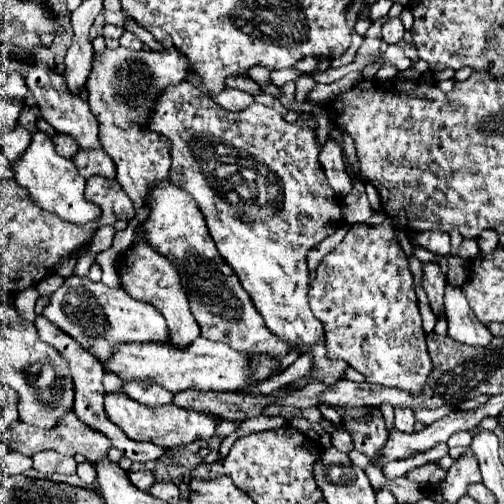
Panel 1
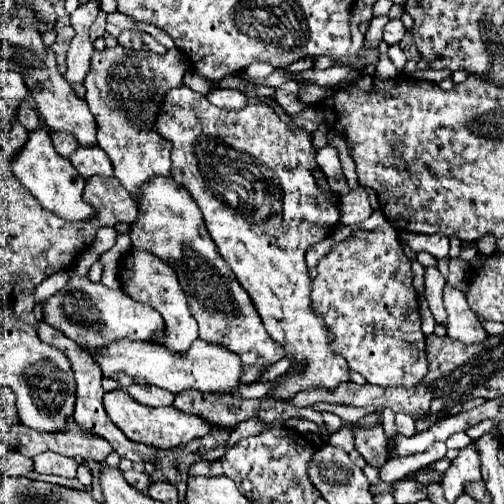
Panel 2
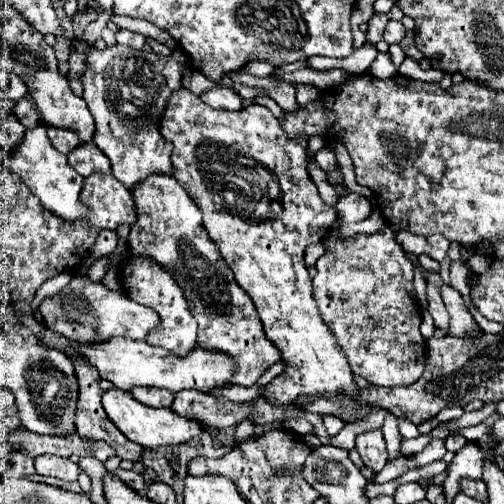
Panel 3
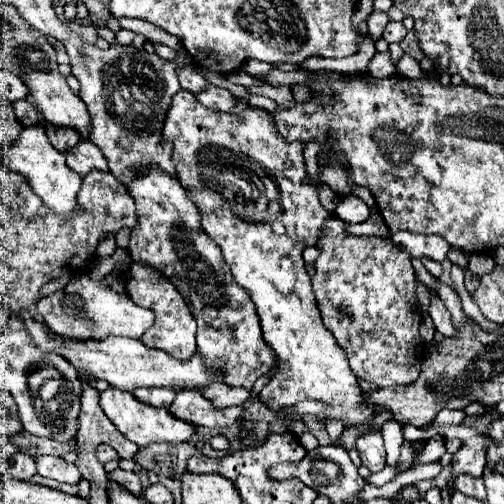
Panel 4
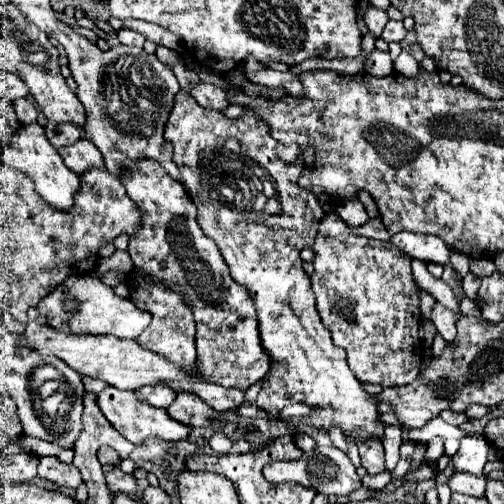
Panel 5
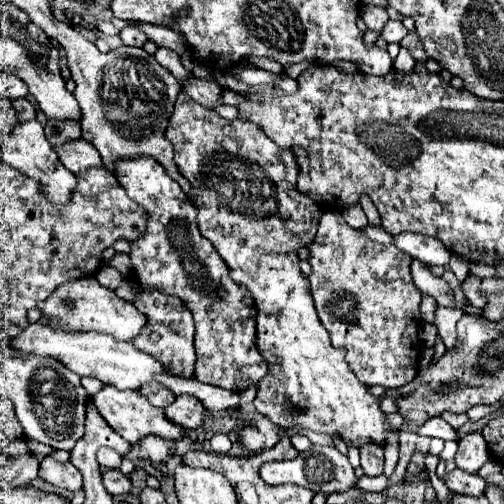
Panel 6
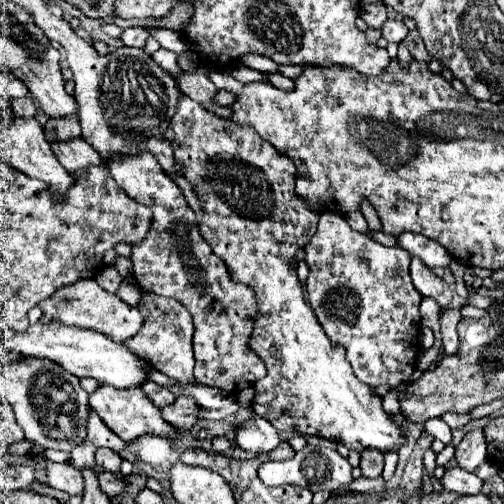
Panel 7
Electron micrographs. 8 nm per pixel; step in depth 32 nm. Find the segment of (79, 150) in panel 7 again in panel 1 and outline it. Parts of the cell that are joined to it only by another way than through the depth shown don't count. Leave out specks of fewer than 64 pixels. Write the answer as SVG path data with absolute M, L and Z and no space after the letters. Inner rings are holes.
M80 150L74 156L74 164L82 178L92 176L104 176L108 180L116 178L116 166L112 164L112 158L104 150Z

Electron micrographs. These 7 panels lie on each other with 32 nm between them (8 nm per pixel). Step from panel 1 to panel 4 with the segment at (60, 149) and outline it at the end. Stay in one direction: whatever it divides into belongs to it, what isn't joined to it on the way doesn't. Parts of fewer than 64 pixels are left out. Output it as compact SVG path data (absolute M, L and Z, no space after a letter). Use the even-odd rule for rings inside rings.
M46 124L46 134L52 146L60 152L66 152L66 148L74 148L80 142L80 134L72 128L58 128L52 124Z

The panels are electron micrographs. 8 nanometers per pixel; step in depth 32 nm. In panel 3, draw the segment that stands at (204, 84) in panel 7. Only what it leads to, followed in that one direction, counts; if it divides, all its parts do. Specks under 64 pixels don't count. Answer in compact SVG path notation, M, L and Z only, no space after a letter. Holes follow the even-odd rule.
M212 88L208 92L202 94L202 100L214 108L222 108L222 110L240 110L244 106L244 98L234 92L232 88Z

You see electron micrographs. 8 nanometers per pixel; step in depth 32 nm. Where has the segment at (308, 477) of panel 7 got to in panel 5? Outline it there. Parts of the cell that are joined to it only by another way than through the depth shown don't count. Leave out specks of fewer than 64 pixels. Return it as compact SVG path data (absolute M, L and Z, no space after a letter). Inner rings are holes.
M316 446L314 450L304 452L304 456L294 462L274 462L264 468L264 476L274 484L298 482L324 496L350 496L354 490L362 488L362 478L356 474L356 468L350 462L348 454L334 446Z

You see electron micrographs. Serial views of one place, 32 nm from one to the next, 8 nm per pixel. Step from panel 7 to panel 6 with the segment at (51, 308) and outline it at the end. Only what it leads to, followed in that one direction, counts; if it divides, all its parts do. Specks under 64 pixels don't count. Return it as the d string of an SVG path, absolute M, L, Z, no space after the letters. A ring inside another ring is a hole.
M84 276L80 280L70 280L52 292L52 296L38 304L42 314L52 322L60 324L60 328L72 328L78 332L102 332L120 340L130 340L140 334L144 324L148 324L148 316L136 310L132 302L118 298L110 288L102 286L94 276Z

